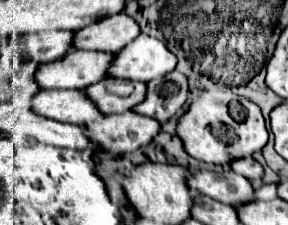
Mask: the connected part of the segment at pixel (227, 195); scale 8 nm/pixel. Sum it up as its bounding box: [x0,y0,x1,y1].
[187,171,255,205]

